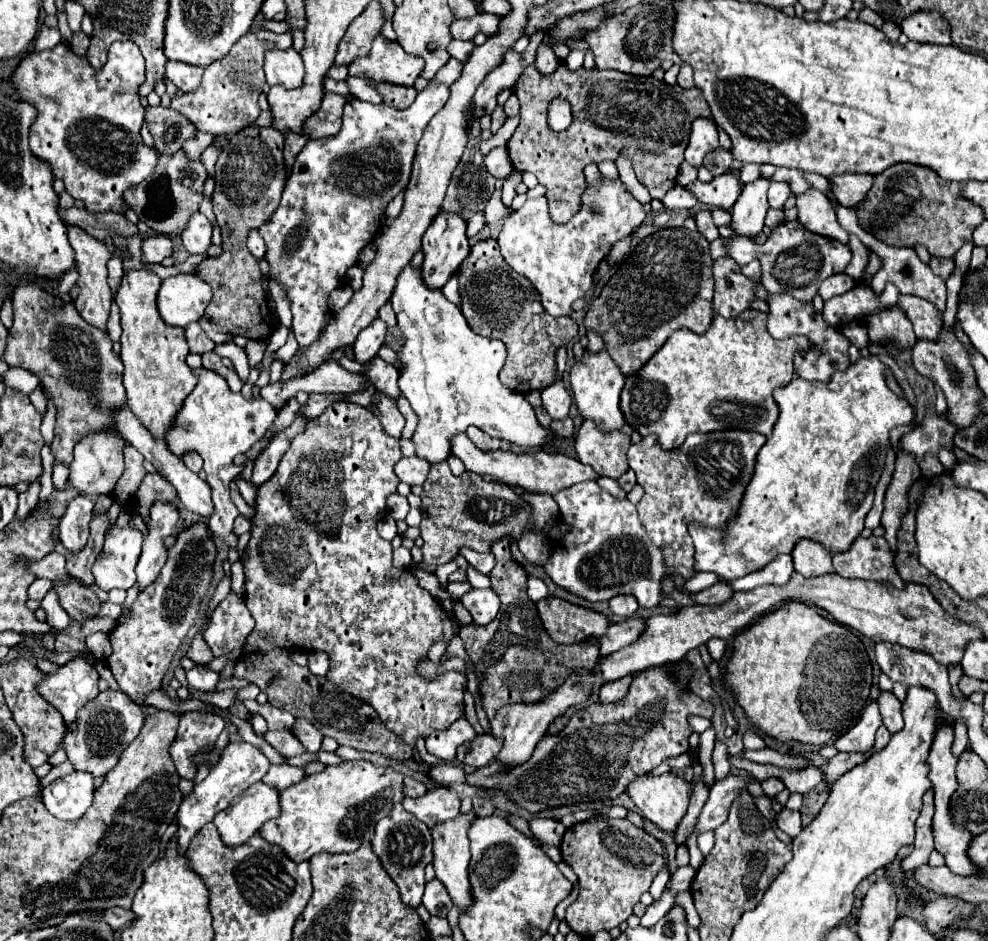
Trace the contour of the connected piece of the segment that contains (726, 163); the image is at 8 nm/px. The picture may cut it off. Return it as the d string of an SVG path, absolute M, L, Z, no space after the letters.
M717 148L715 152L707 154L707 156L705 156L705 162L703 162L703 166L705 166L713 176L723 174L727 168L731 168L731 164L733 164L733 156L731 156L729 150L723 150L723 148Z

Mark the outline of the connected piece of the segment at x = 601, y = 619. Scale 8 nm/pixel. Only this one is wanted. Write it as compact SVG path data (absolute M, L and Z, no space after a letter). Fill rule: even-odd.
M555 596L539 600L537 610L551 640L557 644L577 644L589 636L605 636L611 624L605 614Z

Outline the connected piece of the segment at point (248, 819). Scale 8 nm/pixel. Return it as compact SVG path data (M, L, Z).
M257 782L239 794L213 820L223 842L239 846L247 842L263 826L263 822L277 818L281 814L279 796L279 790L265 782Z

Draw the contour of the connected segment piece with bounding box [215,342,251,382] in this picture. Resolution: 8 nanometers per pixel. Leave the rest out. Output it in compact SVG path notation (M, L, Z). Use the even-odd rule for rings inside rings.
M227 342L227 344L219 344L215 346L215 352L221 356L221 358L229 358L235 366L235 370L239 372L239 378L245 382L249 378L249 358L247 358L247 352L243 348L239 348L237 344L233 342Z

